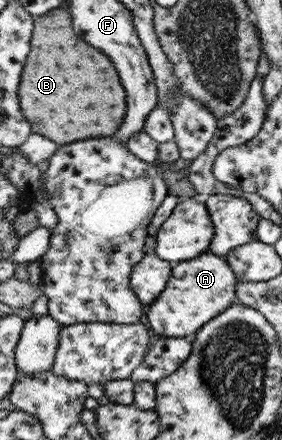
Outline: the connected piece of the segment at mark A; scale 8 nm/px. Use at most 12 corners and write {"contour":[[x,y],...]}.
{"contour":[[206,252],[174,267],[148,325],[193,338],[232,305],[236,273]]}

